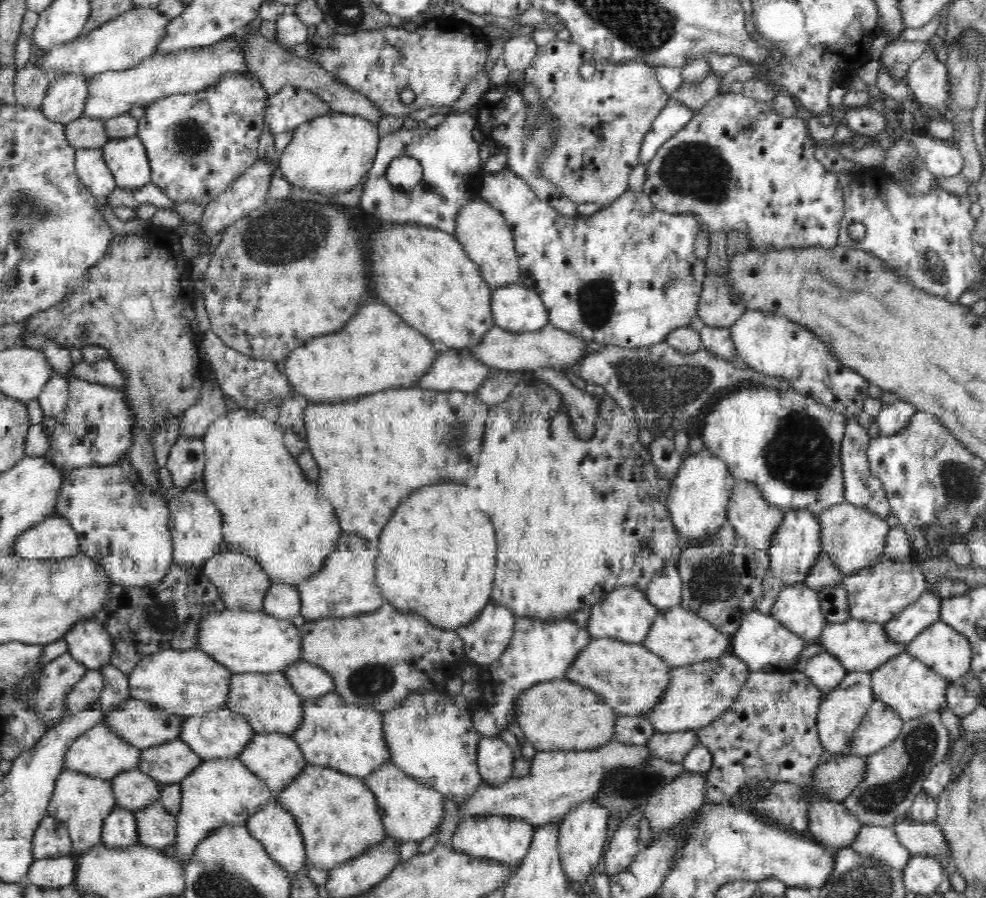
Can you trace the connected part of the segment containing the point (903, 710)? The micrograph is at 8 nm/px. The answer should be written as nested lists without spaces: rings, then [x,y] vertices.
[[[909,652],[900,653],[874,670],[871,673],[871,682],[875,700],[884,702],[897,711],[904,723],[923,714],[939,711],[945,702],[945,692],[949,684],[947,678],[936,674],[933,668]]]

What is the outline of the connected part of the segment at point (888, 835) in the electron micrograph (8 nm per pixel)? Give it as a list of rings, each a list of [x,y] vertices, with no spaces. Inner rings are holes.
[[[863,825],[860,832],[850,846],[852,852],[892,870],[906,868],[912,855],[896,837],[894,826]]]

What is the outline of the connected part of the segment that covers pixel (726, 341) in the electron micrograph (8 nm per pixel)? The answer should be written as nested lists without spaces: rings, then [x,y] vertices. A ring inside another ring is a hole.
[[[704,326],[699,335],[701,336],[702,346],[708,353],[712,353],[712,355],[716,355],[716,357],[720,357],[720,359],[724,359],[732,365],[737,364],[742,371],[749,369],[734,348],[734,341],[731,339],[729,328]]]

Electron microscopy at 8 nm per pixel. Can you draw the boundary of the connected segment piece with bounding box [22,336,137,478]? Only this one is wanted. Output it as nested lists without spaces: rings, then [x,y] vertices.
[[[32,336],[32,338],[24,338],[22,340],[22,344],[24,346],[28,347],[34,347],[36,349],[41,349],[45,352],[45,355],[47,358],[49,358],[50,364],[53,366],[54,373],[58,373],[64,377],[66,377],[66,380],[69,382],[69,390],[70,390],[70,397],[69,402],[66,408],[58,414],[58,417],[56,417],[56,425],[54,426],[54,429],[50,433],[50,448],[47,454],[44,454],[44,458],[48,459],[48,461],[52,461],[56,467],[60,467],[60,469],[64,472],[64,478],[66,475],[70,475],[71,470],[74,470],[76,468],[82,468],[86,466],[94,466],[94,465],[114,465],[120,460],[128,459],[128,454],[130,454],[130,450],[132,450],[132,446],[134,446],[134,432],[137,428],[137,414],[134,413],[134,407],[132,407],[132,403],[130,403],[129,398],[129,392],[125,390],[125,388],[120,387],[108,387],[105,386],[105,384],[102,383],[92,383],[90,380],[84,380],[79,376],[73,376],[73,366],[74,362],[71,358],[71,354],[69,353],[68,349],[61,347],[59,344],[56,344],[54,341],[45,340],[45,338],[41,338],[40,336]]]

